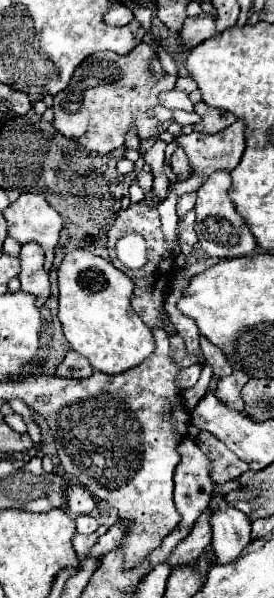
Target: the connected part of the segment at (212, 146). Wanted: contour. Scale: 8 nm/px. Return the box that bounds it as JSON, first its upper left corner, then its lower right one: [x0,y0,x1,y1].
[175,119,245,181]

